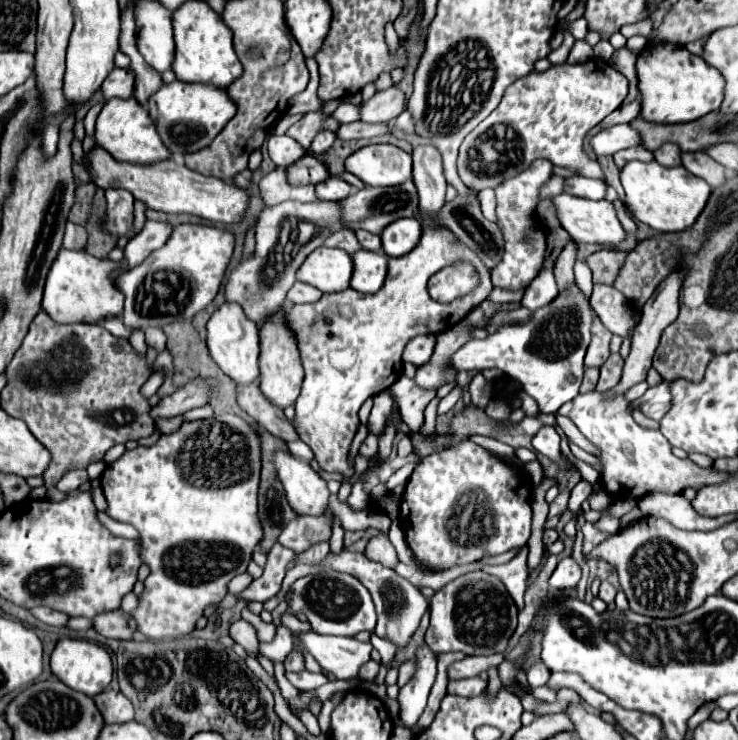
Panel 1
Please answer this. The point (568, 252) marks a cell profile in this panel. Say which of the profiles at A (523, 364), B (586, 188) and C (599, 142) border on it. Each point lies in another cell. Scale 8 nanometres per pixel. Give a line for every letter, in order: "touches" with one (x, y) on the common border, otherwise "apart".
A: touches (567, 285)
B: apart
C: apart

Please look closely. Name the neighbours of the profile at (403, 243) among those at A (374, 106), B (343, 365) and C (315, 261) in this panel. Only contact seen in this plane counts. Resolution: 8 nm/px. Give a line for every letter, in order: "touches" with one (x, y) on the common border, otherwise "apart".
A: apart
B: touches (411, 249)
C: apart

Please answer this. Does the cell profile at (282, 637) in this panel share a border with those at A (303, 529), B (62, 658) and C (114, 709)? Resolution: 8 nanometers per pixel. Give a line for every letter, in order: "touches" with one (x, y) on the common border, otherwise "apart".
A: apart
B: apart
C: apart

